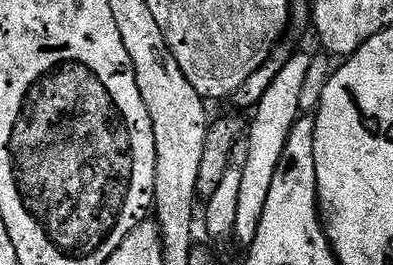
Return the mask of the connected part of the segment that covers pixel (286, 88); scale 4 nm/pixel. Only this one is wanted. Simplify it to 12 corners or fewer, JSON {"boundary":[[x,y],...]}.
{"boundary":[[295,51],[248,124],[233,239],[248,246],[284,142],[311,57]]}

